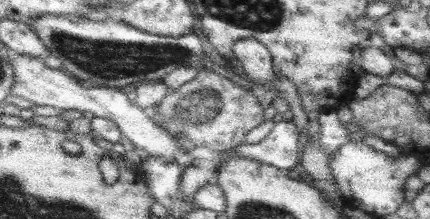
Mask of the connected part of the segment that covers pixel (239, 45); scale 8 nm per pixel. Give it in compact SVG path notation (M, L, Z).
M239 39L231 45L232 59L236 60L242 74L247 76L249 80L255 81L255 83L271 83L274 76L274 70L272 67L271 54L267 52L267 48L255 39Z

